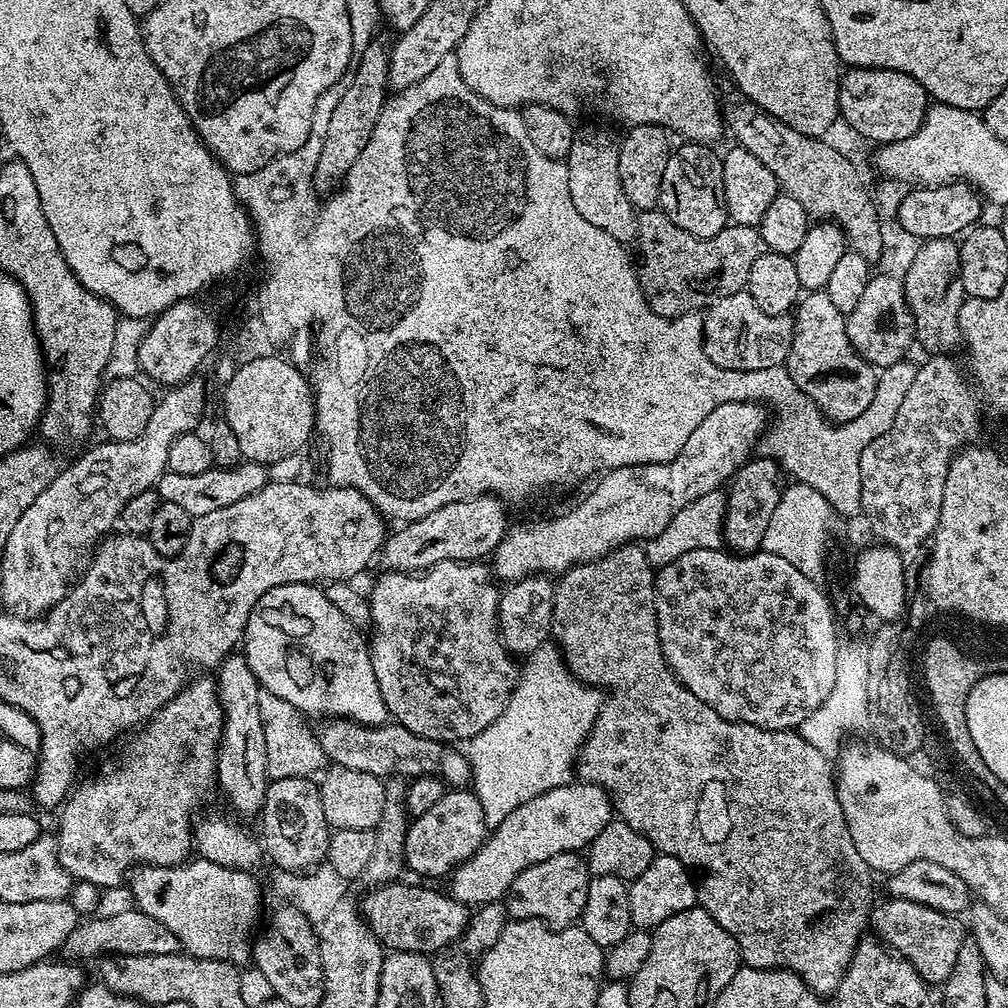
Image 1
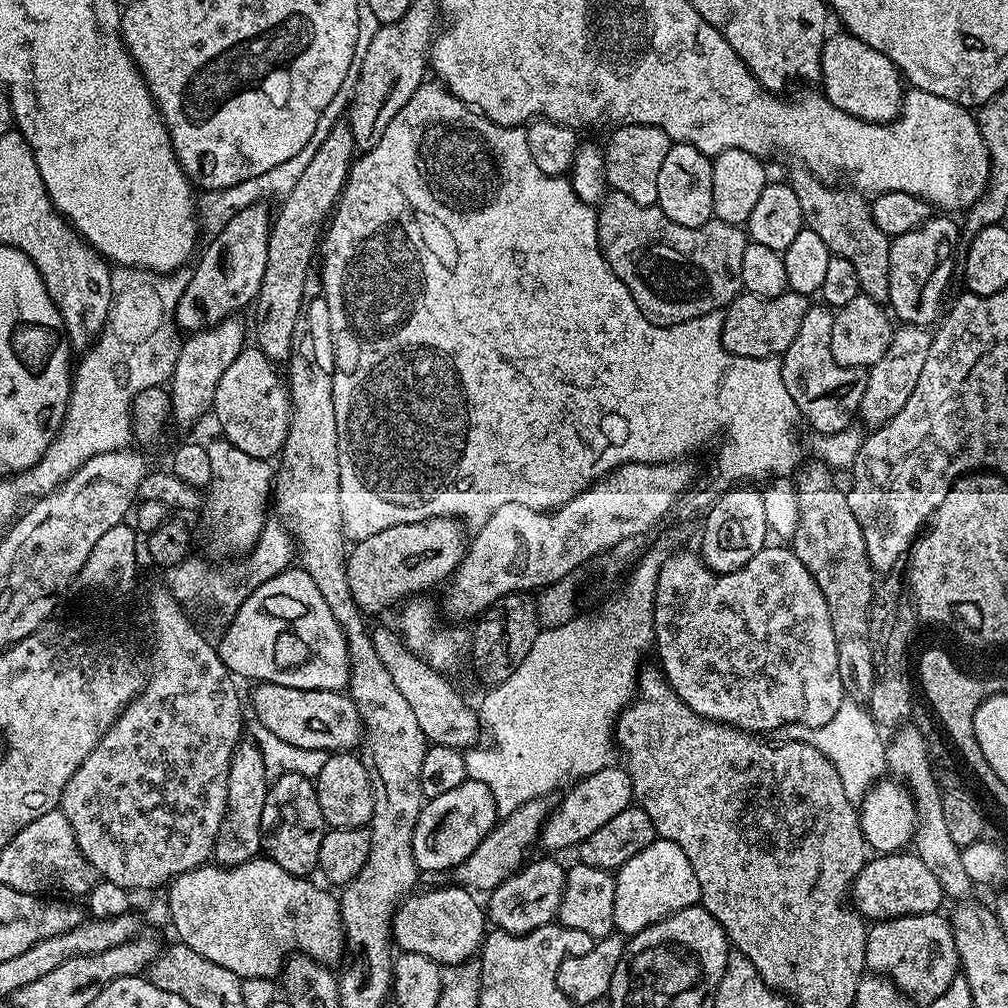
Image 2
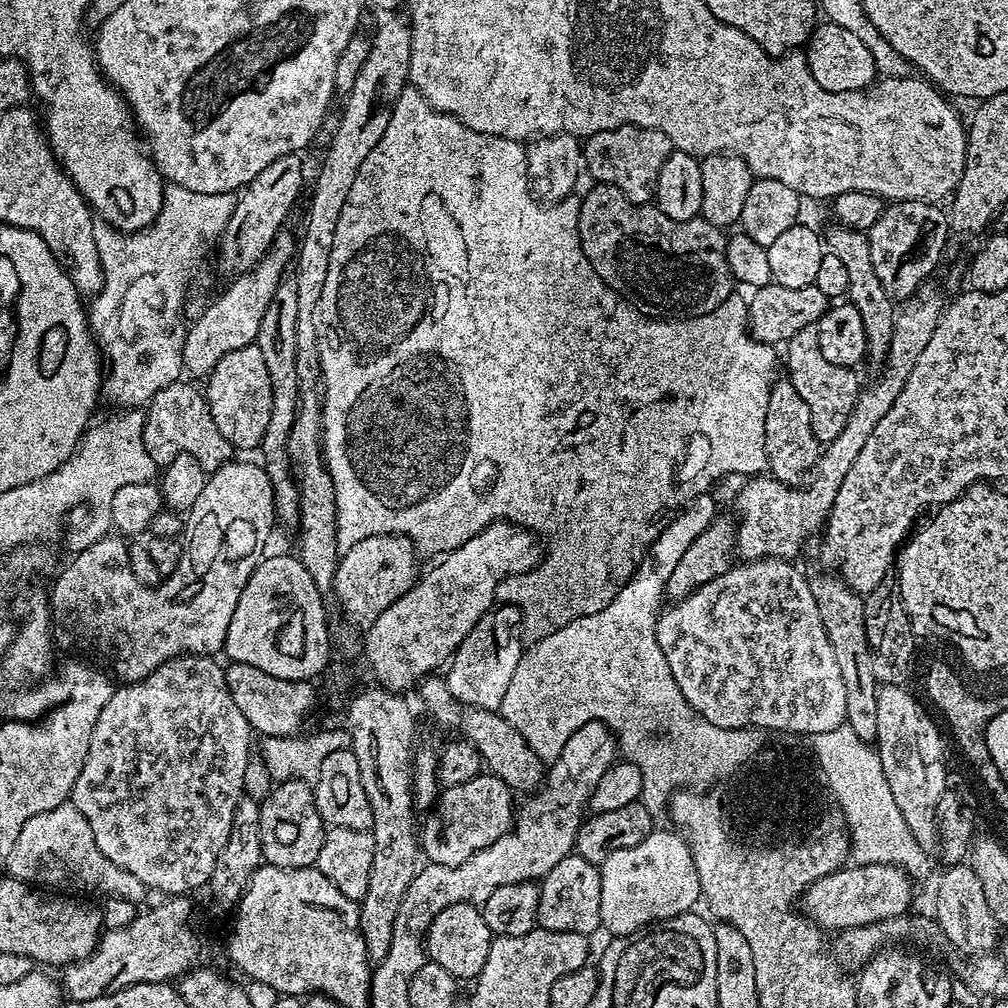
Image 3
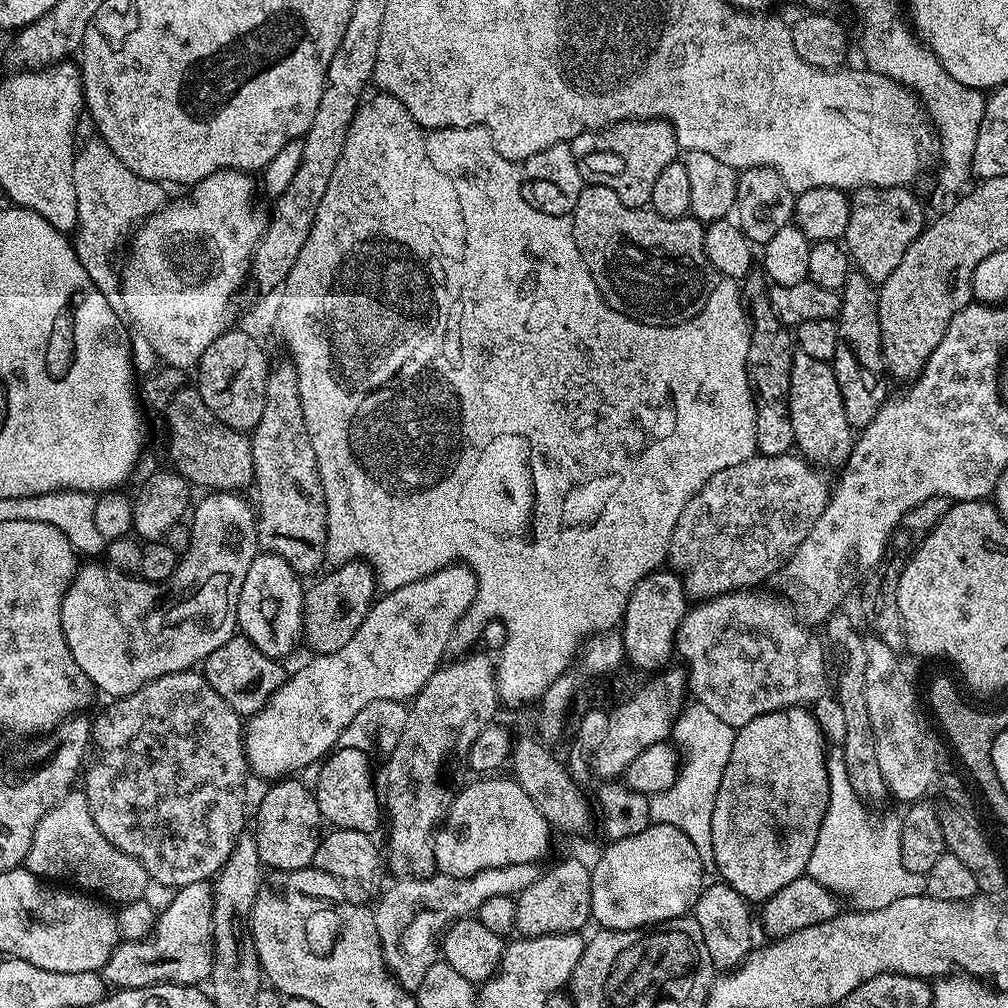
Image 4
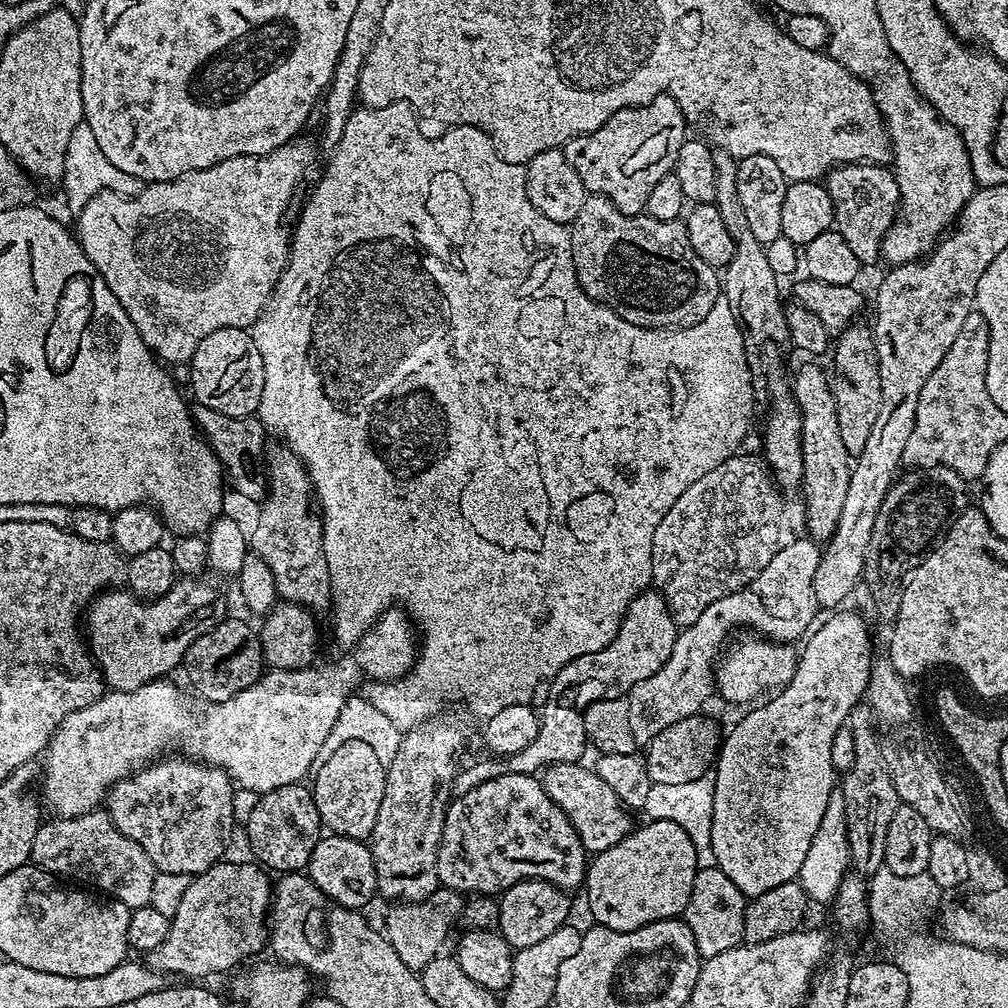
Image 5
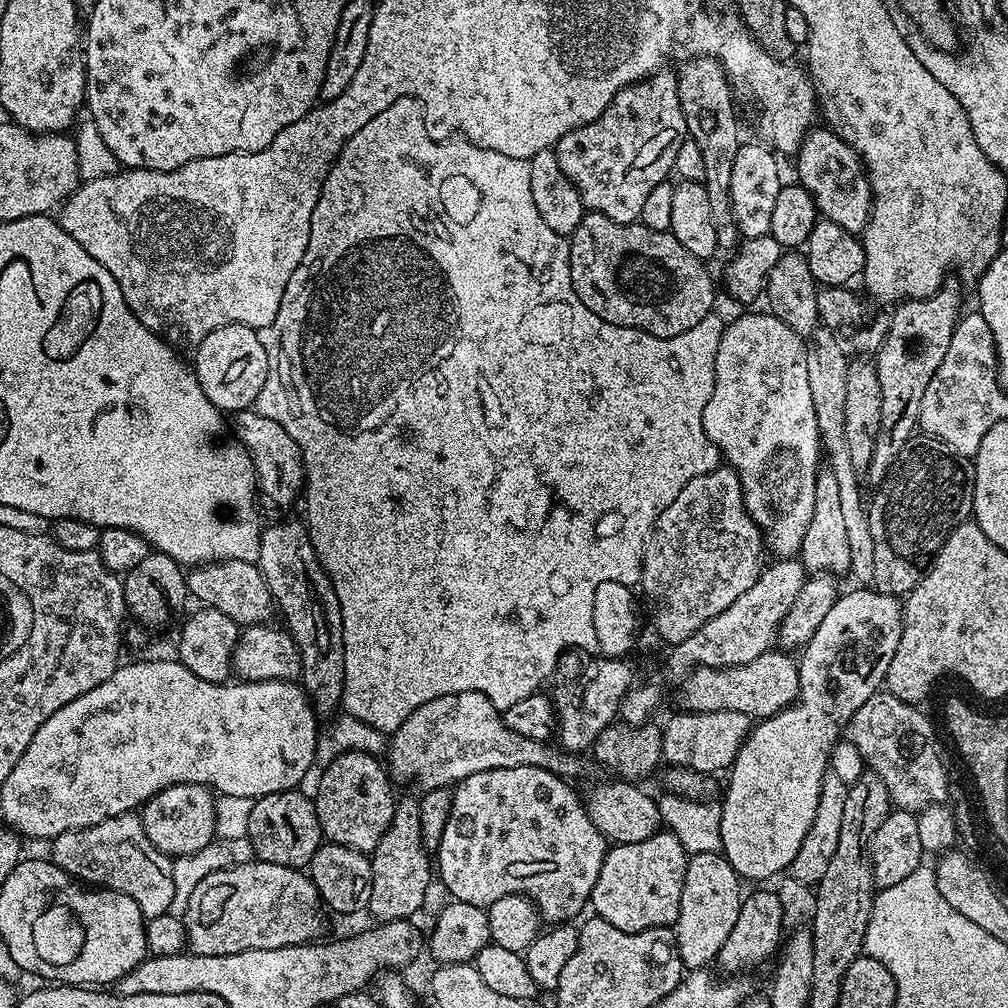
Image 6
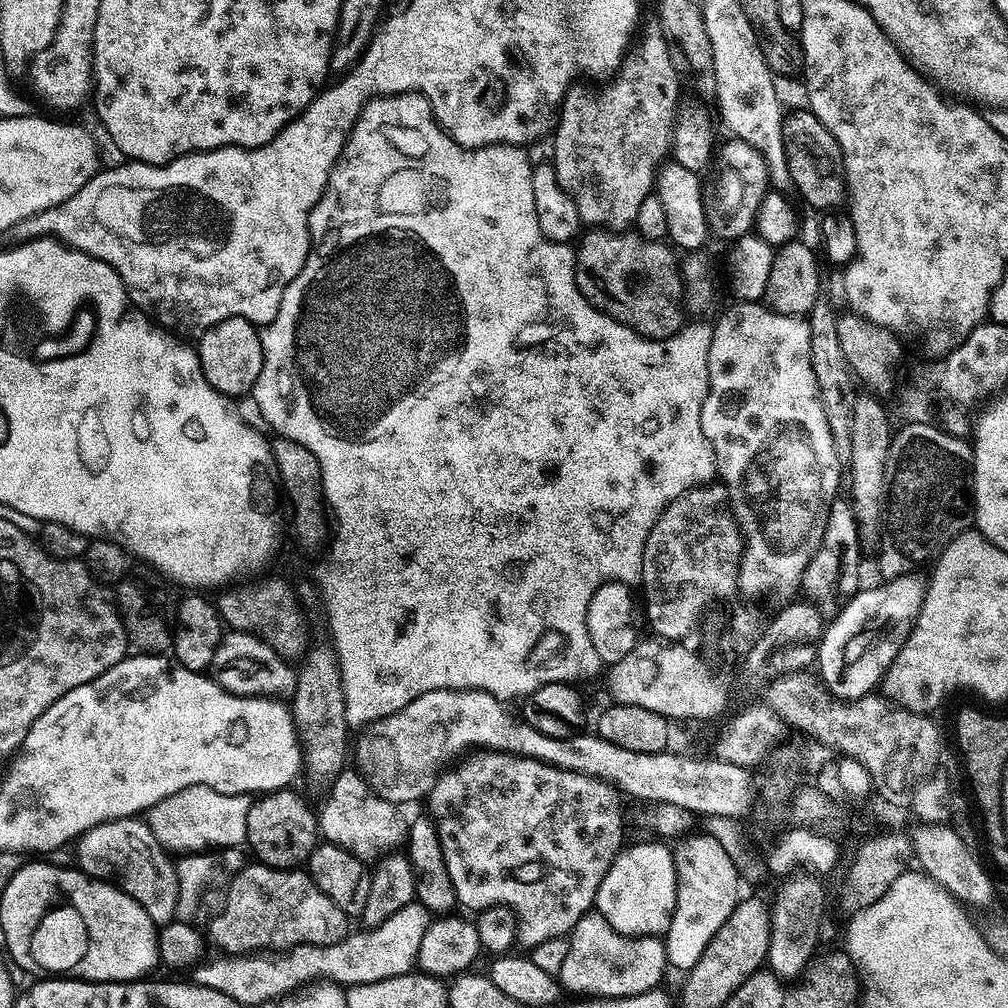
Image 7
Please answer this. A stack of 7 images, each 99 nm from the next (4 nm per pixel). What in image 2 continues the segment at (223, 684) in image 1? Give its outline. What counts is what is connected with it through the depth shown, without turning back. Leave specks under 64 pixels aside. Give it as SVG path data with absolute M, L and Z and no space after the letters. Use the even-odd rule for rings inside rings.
M251 738L241 739L230 758L230 778L226 782L226 814L214 842L211 859L222 868L236 868L261 855L262 806L270 787L268 768L264 765L262 750Z

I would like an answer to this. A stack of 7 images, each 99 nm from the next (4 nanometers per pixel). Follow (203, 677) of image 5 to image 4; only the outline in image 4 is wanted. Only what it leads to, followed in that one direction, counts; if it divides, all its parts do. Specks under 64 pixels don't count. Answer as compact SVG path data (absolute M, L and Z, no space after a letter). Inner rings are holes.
M237 634L226 642L226 646L218 646L204 661L202 671L206 682L226 698L228 705L238 713L241 718L250 718L258 710L268 704L271 696L284 684L286 671L279 659L262 654L258 646L254 646L244 635Z

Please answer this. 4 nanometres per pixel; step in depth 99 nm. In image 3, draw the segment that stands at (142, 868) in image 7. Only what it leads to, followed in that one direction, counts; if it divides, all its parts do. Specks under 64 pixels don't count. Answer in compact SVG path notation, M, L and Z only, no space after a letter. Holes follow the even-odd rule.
M71 802L62 806L54 806L54 810L46 810L46 814L34 814L26 826L22 826L22 831L18 833L18 838L14 841L14 850L6 858L7 875L13 876L15 880L21 880L24 884L33 886L43 886L48 890L68 890L73 888L73 893L89 892L92 896L99 898L126 898L126 902L134 902L137 906L143 905L146 889L130 870L122 870L122 866L114 866L102 850L98 850L98 842L94 842L94 834L90 830L90 822L82 818L82 810L74 806Z

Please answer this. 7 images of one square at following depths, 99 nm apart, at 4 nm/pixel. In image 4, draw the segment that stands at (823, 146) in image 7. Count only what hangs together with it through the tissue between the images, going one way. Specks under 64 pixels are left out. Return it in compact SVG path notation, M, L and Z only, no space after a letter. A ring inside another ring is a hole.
M911 187L858 188L851 193L852 213L842 243L851 263L867 280L882 282L894 274L902 256L926 227L924 208Z

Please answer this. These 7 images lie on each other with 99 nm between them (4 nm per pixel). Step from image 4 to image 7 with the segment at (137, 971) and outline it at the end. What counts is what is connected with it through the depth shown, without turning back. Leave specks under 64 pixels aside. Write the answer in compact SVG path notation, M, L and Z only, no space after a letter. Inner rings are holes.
M248 862L243 870L227 881L226 888L228 893L224 896L224 905L221 906L220 913L213 918L212 925L206 928L211 943L213 940L218 947L225 948L228 951L225 953L260 954L265 950L271 950L280 954L285 950L297 950L305 946L327 949L349 935L349 917L345 916L342 910L338 910L338 906L334 906L334 902L330 902L330 898L322 894L322 890L318 890L307 871L271 868L268 864Z

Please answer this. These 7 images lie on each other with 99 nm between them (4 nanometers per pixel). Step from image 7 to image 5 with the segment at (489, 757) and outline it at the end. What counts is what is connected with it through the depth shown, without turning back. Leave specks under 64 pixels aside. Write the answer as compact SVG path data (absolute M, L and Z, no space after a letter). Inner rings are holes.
M502 774L502 778L494 778L490 782L482 782L482 786L470 790L470 794L462 794L461 796L455 797L455 799L447 805L444 814L444 829L442 830L440 849L438 850L438 878L443 887L451 888L454 892L461 894L499 894L503 892L505 888L514 886L523 880L545 880L556 888L573 890L572 888L578 887L579 884L581 887L581 885L585 883L589 863L589 853L585 851L582 842L579 840L574 826L571 825L570 818L547 796L547 792L541 784L541 781L537 779L535 775Z

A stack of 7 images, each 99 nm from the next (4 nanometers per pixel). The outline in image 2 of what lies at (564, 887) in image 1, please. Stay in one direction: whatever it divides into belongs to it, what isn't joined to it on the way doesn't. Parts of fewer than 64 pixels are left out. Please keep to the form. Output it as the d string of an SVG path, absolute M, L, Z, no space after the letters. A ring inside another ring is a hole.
M536 860L525 863L520 871L506 877L501 884L493 888L486 896L486 916L497 929L521 936L553 923L557 919L562 894L566 886L568 873L565 865L556 860Z

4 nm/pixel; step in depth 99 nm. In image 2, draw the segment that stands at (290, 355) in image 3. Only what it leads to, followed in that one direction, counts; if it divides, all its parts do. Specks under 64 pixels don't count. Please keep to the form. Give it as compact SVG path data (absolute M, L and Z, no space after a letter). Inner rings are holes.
M347 122L333 124L326 134L326 142L318 146L318 154L306 166L298 182L292 185L288 195L279 201L280 213L275 213L270 230L266 274L262 274L262 286L254 301L256 308L255 347L273 362L287 361L292 353L294 326L298 326L300 311L304 309L303 287L310 273L312 254L317 253L326 219L333 211L344 191L348 173L354 163L355 144Z

